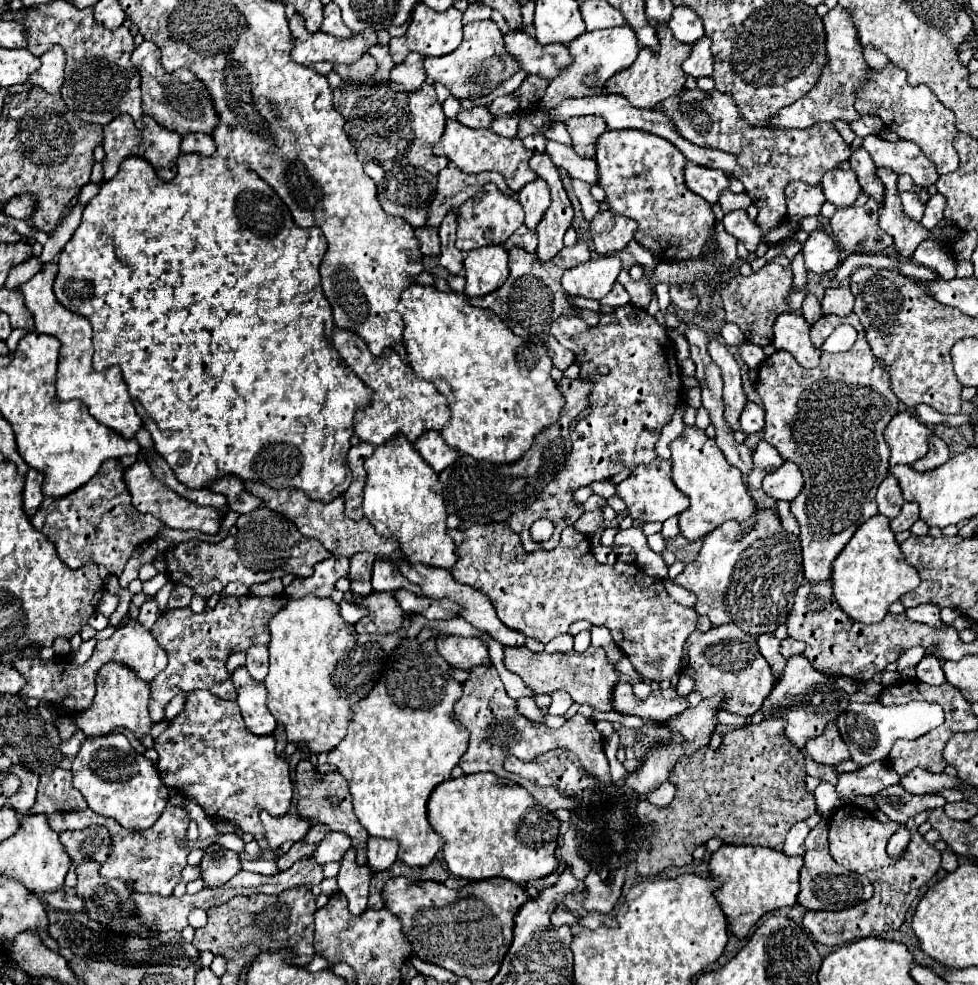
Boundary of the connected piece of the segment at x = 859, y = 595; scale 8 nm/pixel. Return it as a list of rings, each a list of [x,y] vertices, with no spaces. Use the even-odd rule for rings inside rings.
[[[876,514],[854,532],[854,538],[850,538],[850,542],[832,562],[832,582],[834,596],[846,614],[858,622],[874,624],[888,614],[888,606],[892,602],[920,584],[920,576],[904,560],[904,554],[894,540],[894,532],[890,530],[890,520]]]

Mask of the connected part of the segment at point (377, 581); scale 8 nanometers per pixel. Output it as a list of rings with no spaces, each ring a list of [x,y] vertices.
[[[376,558],[374,560],[374,570],[372,570],[372,588],[376,592],[396,592],[398,588],[406,588],[414,594],[420,594],[420,588],[416,584],[412,584],[408,578],[404,578],[398,572],[398,566],[384,560],[384,558]]]

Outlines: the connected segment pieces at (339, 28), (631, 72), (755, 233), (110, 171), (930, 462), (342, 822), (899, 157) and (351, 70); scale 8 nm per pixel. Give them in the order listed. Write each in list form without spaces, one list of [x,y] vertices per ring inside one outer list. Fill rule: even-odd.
[[[330,2],[330,4],[324,6],[324,22],[322,22],[320,30],[326,32],[326,34],[332,34],[332,36],[336,36],[336,38],[346,38],[346,36],[352,34],[352,32],[346,28],[346,24],[342,22],[340,10],[338,10],[338,6],[336,6],[334,2]]]
[[[650,22],[650,26],[654,26],[654,30],[658,32],[658,40],[660,40],[660,50],[652,52],[650,48],[640,48],[636,60],[632,66],[616,72],[608,82],[606,82],[606,90],[608,94],[622,94],[624,98],[628,98],[628,102],[636,108],[654,108],[658,102],[662,102],[662,98],[668,98],[672,94],[676,94],[678,90],[684,88],[686,82],[686,72],[682,70],[682,60],[686,60],[686,56],[690,54],[692,46],[686,46],[682,42],[678,42],[672,34],[670,28],[664,24],[656,24]]]
[[[732,210],[728,214],[724,214],[722,224],[726,228],[728,234],[732,234],[734,238],[742,240],[748,248],[748,252],[754,252],[760,238],[762,238],[762,230],[758,224],[752,224],[746,210]]]
[[[120,114],[110,124],[104,126],[104,142],[102,142],[106,152],[106,158],[102,162],[104,180],[110,180],[118,172],[118,166],[126,156],[142,156],[156,168],[162,180],[172,180],[176,176],[176,158],[180,154],[182,136],[158,126],[158,122],[154,122],[150,116],[142,116],[142,124],[144,124],[144,130],[138,130],[134,126],[134,120],[128,114]]]
[[[932,434],[928,440],[930,440],[930,442],[928,442],[928,444],[930,444],[928,454],[926,454],[922,460],[918,460],[918,462],[914,462],[914,464],[912,464],[912,468],[914,468],[914,470],[918,470],[918,472],[934,470],[934,468],[942,466],[944,462],[948,462],[948,458],[950,458],[948,444],[946,444],[942,438],[938,438],[936,434]]]
[[[302,758],[296,766],[296,790],[298,790],[298,804],[296,804],[298,816],[302,816],[306,820],[318,820],[332,830],[340,830],[340,832],[348,834],[352,838],[352,848],[356,850],[356,862],[366,864],[368,834],[366,834],[366,830],[362,830],[362,824],[354,818],[352,798],[350,798],[346,780],[334,772],[328,772],[322,776],[322,780],[318,780],[318,772],[314,770],[312,762],[308,758]],[[334,800],[338,800],[338,804],[334,804]]]
[[[870,134],[864,138],[862,146],[868,150],[876,168],[890,168],[896,174],[910,174],[914,184],[934,184],[938,180],[934,164],[914,142],[888,142],[876,134]]]
[[[364,54],[354,64],[334,64],[334,72],[342,80],[360,80],[360,82],[366,82],[366,80],[370,80],[370,76],[376,70],[378,70],[378,64],[376,64],[376,60],[370,54]]]

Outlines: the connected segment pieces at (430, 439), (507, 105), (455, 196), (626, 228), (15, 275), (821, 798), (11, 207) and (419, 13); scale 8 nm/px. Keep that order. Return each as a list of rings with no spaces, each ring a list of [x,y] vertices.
[[[430,430],[430,432],[424,432],[414,444],[416,452],[422,456],[424,462],[428,462],[432,466],[434,472],[442,472],[444,468],[448,468],[456,458],[458,458],[458,452],[456,450],[450,450],[446,446],[446,442],[442,440],[440,432],[436,430]]]
[[[516,92],[506,94],[506,96],[498,96],[492,104],[490,104],[490,112],[496,116],[504,116],[510,112],[516,112],[520,106],[520,98],[516,96]]]
[[[452,162],[438,172],[438,194],[430,204],[428,226],[440,226],[442,216],[452,206],[464,204],[470,196],[474,196],[486,182],[494,182],[502,194],[514,196],[514,190],[506,186],[504,176],[500,172],[482,172],[482,174],[464,174]]]
[[[598,212],[590,222],[590,236],[598,254],[614,254],[632,240],[636,222],[626,216],[616,216],[610,212]]]
[[[30,258],[28,262],[22,262],[18,266],[14,266],[14,270],[10,270],[8,280],[6,280],[6,288],[18,288],[20,284],[24,284],[26,280],[30,280],[30,276],[34,276],[38,270],[42,268],[42,264],[38,262],[38,258]]]
[[[826,780],[820,782],[820,786],[814,790],[814,796],[816,796],[818,812],[822,816],[830,816],[840,806],[840,800],[838,800],[838,794],[836,794],[834,784],[830,784]]]
[[[12,198],[4,208],[2,208],[2,212],[4,214],[8,214],[8,216],[12,216],[12,218],[18,218],[18,220],[26,220],[26,218],[30,218],[30,214],[34,212],[34,204],[36,204],[36,200],[34,198]]]
[[[418,2],[412,12],[412,20],[406,34],[400,38],[392,38],[388,46],[392,60],[398,64],[402,62],[402,58],[406,58],[408,52],[418,52],[422,56],[444,56],[456,50],[460,42],[462,42],[462,12],[456,6],[450,6],[446,12],[436,12],[428,8],[424,2]]]

